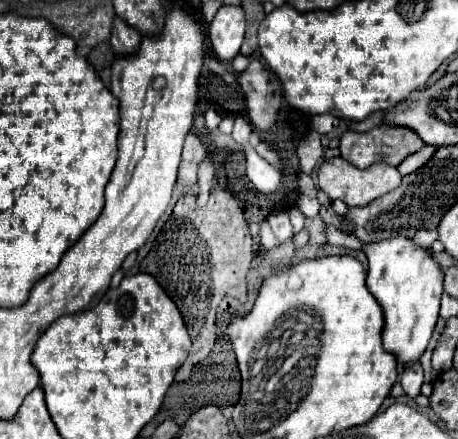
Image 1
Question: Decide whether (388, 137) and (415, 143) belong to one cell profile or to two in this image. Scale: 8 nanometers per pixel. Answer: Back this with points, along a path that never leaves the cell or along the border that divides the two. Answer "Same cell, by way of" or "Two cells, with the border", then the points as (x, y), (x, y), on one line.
Same cell, by way of (401, 143)

